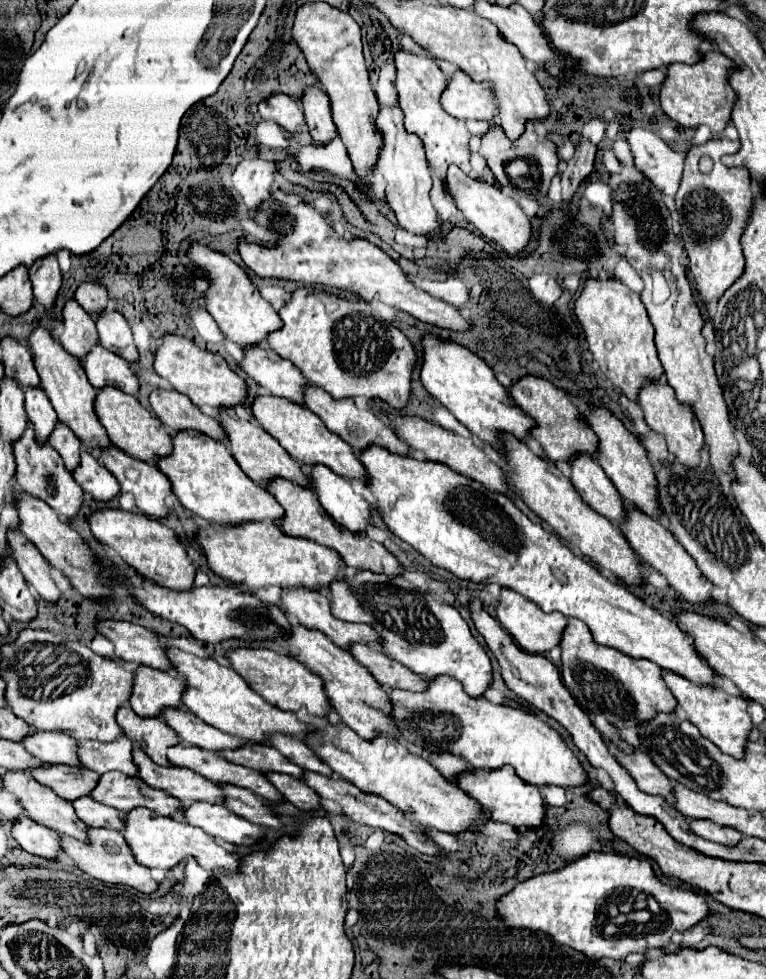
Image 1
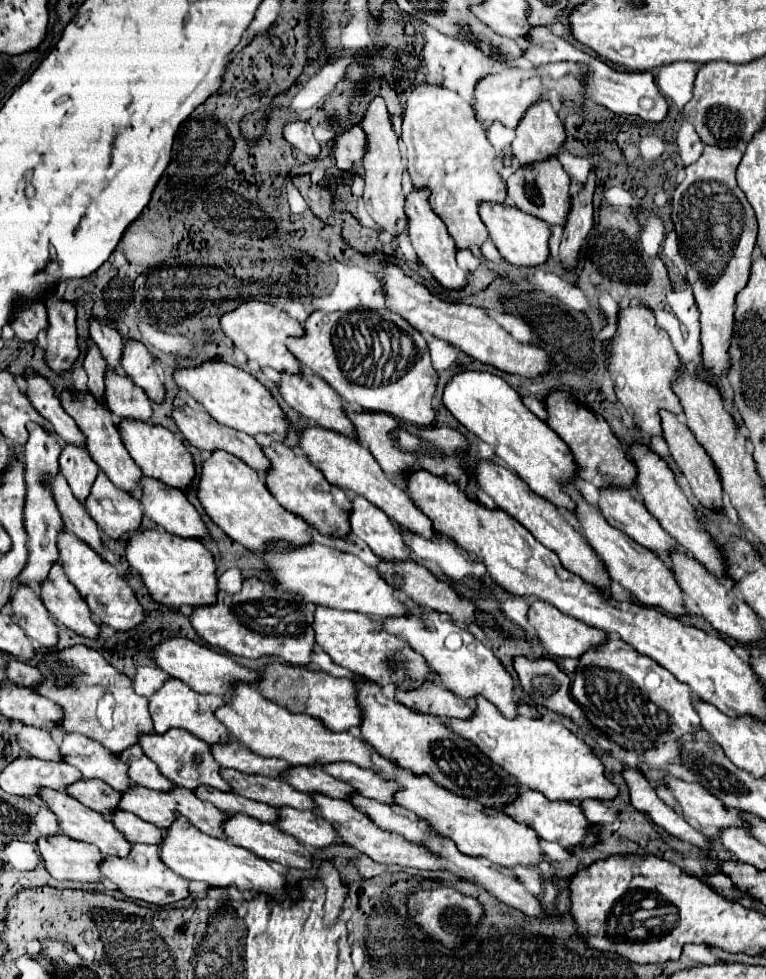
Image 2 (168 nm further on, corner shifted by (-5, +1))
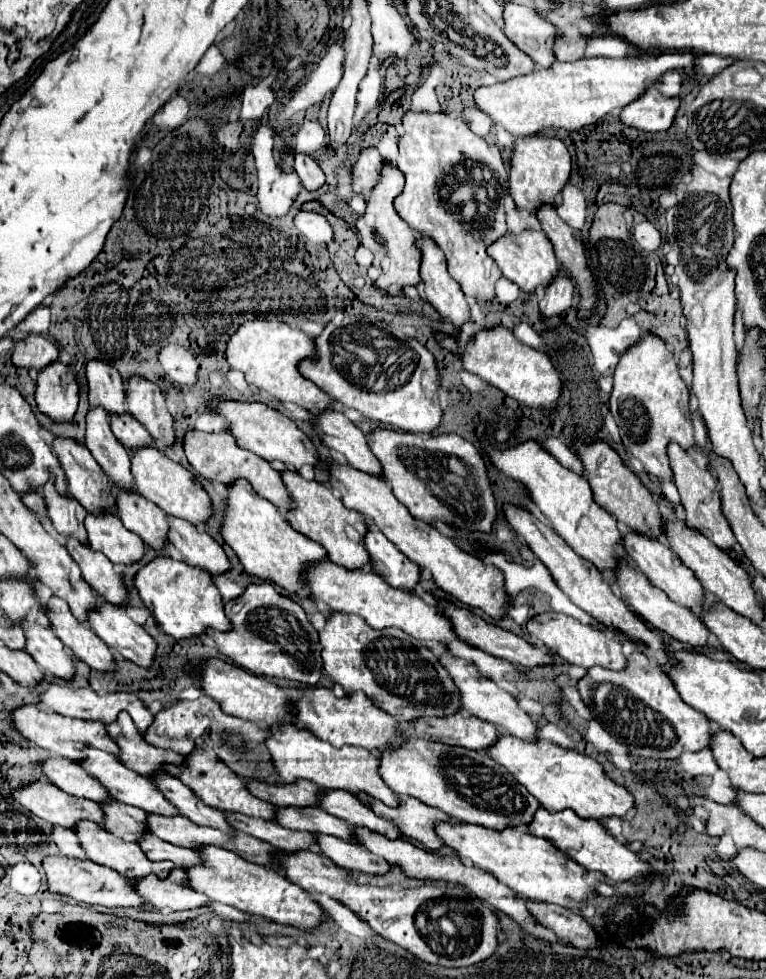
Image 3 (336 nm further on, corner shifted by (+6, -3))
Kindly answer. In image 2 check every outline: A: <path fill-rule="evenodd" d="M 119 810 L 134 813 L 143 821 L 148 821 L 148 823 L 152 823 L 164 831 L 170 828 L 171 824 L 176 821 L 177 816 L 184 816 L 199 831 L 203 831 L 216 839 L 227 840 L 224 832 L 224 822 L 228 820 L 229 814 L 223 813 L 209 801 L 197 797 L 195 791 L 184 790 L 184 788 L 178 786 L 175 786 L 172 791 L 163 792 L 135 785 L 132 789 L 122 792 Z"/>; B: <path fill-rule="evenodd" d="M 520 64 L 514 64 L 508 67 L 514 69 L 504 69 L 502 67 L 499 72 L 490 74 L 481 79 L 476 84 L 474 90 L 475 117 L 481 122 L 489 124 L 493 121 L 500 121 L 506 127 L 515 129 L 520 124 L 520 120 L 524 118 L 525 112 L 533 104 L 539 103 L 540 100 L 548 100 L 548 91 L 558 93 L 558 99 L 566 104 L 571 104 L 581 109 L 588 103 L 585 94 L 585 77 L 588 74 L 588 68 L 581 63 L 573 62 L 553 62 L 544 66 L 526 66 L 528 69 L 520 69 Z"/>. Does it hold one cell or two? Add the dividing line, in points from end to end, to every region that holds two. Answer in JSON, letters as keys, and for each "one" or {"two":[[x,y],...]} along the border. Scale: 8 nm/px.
{"A":"one","B":"one"}

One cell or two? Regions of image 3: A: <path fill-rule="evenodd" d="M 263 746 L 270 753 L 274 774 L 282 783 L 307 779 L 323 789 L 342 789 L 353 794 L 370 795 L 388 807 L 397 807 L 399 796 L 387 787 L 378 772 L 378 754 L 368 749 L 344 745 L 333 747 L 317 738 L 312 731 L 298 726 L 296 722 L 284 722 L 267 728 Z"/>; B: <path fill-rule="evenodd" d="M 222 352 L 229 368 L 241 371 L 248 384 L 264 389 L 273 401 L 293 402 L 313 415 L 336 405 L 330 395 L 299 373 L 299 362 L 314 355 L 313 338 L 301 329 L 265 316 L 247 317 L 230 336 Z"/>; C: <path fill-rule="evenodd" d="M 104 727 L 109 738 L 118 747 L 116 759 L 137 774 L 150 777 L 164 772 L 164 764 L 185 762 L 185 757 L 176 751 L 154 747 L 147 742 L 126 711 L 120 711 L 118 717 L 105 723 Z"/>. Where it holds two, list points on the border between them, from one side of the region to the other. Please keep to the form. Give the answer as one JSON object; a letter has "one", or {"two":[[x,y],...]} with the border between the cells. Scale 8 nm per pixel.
{"A":"one","B":"one","C":"one"}

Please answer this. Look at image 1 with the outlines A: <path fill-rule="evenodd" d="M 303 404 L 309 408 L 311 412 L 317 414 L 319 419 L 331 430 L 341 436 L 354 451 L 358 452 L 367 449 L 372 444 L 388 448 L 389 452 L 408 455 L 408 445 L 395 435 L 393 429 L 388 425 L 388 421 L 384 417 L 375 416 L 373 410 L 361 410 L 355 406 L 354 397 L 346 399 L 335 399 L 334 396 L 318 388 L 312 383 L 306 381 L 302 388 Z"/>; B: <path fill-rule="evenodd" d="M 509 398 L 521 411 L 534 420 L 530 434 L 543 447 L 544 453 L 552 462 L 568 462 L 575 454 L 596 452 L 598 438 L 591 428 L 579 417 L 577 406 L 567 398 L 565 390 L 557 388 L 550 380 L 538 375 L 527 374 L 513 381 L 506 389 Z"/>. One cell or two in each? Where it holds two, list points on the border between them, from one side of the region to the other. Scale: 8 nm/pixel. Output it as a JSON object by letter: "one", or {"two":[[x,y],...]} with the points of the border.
{"A":"one","B":"one"}

